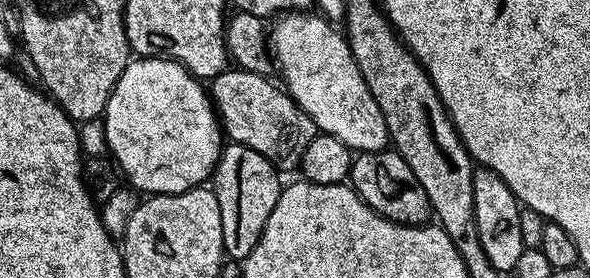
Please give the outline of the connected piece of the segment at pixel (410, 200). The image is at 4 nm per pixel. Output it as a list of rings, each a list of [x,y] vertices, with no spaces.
[[[386,148],[358,153],[354,157],[353,167],[349,169],[347,182],[348,185],[352,186],[353,191],[360,196],[361,201],[365,202],[375,214],[388,219],[392,223],[421,224],[426,221],[424,220],[425,217],[430,217],[431,207],[427,200],[427,192],[423,192],[415,172],[411,172],[407,160],[402,154],[397,153],[396,149]]]

